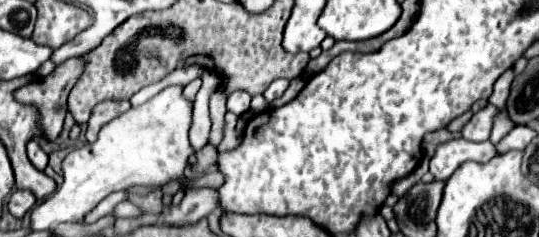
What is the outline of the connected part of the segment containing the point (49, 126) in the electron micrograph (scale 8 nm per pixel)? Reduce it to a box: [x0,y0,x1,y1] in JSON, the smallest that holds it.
[17,59,81,139]

